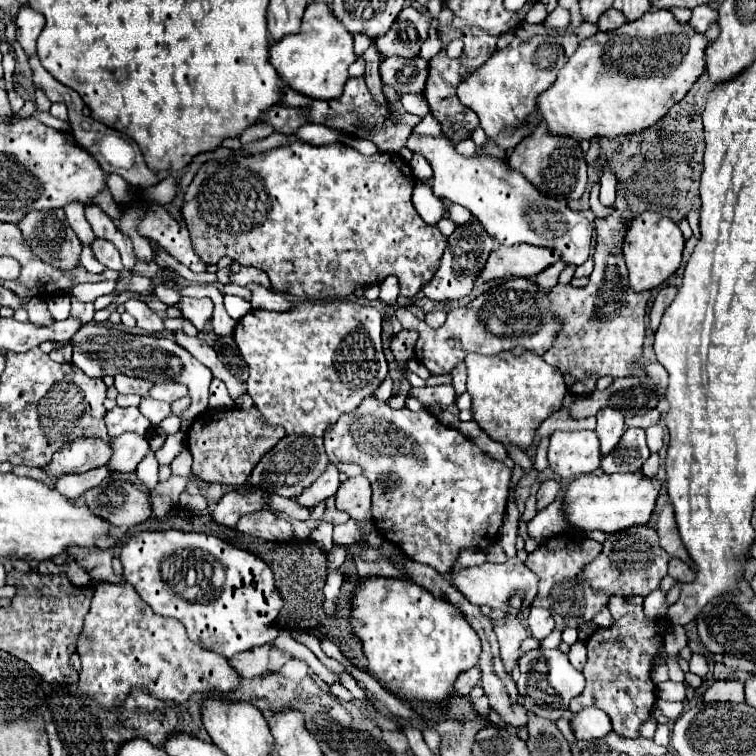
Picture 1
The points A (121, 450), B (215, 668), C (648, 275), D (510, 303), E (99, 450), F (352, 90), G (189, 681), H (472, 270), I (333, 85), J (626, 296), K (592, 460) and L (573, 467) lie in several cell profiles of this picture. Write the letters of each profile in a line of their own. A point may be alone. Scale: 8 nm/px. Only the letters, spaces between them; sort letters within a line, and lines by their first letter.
A
B G
C
D
E
F
H
I
J
K L

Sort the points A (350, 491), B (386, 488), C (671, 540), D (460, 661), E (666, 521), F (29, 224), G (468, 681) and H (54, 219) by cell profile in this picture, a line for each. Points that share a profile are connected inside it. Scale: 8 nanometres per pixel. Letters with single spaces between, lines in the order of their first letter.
A
B
C E
D
F H
G

